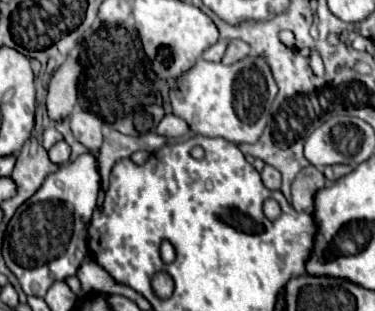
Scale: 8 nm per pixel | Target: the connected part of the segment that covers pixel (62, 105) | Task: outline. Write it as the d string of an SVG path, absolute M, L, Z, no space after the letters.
M67 58L63 66L53 74L47 92L47 110L53 120L63 120L71 114L77 102L77 84L83 66L77 58Z

